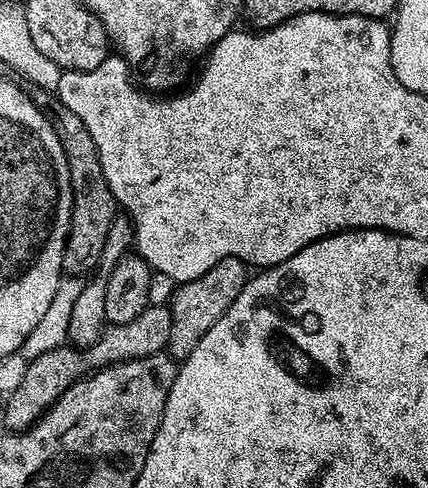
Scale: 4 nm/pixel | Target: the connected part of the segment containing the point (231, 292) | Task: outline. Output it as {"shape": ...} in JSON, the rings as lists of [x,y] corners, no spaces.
{"shape":[[[228,257],[215,263],[215,267],[211,267],[211,271],[207,271],[207,275],[194,281],[180,282],[174,288],[177,290],[174,291],[173,298],[168,298],[167,301],[173,316],[168,356],[180,363],[185,360],[187,355],[191,355],[191,351],[195,351],[195,343],[199,343],[199,339],[203,339],[203,335],[207,335],[207,331],[211,331],[211,327],[215,327],[215,323],[219,323],[219,319],[227,311],[227,307],[231,307],[231,303],[235,303],[235,299],[239,299],[239,291],[243,291],[246,280],[245,262],[240,261],[237,257]]]}

